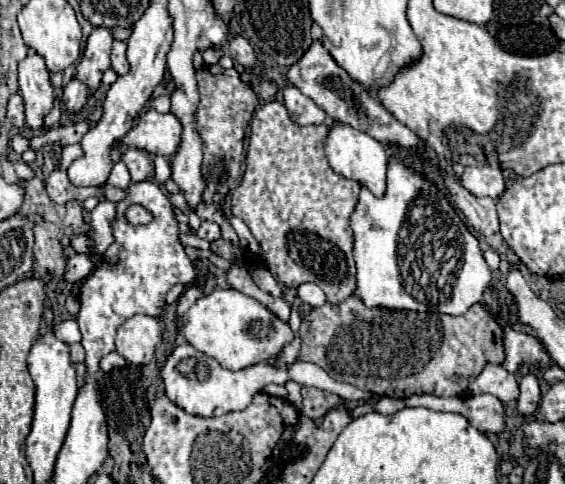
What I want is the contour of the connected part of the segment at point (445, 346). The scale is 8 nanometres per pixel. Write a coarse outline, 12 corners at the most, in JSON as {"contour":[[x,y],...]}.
{"contour":[[357,295],[301,323],[301,361],[405,399],[457,397],[503,329],[369,309]]}

